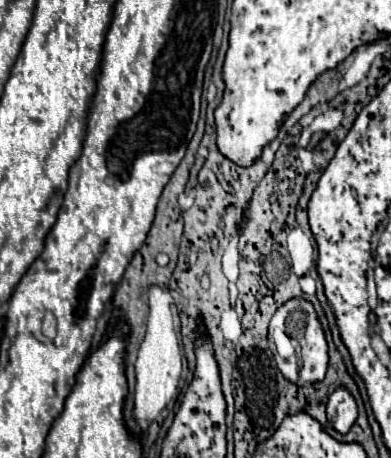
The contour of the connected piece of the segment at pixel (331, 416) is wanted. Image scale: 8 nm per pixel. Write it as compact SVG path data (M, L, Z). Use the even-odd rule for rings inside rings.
M339 387L335 393L329 395L327 401L327 421L329 427L335 429L337 433L345 435L351 431L353 423L357 419L357 405L351 393L343 387Z

